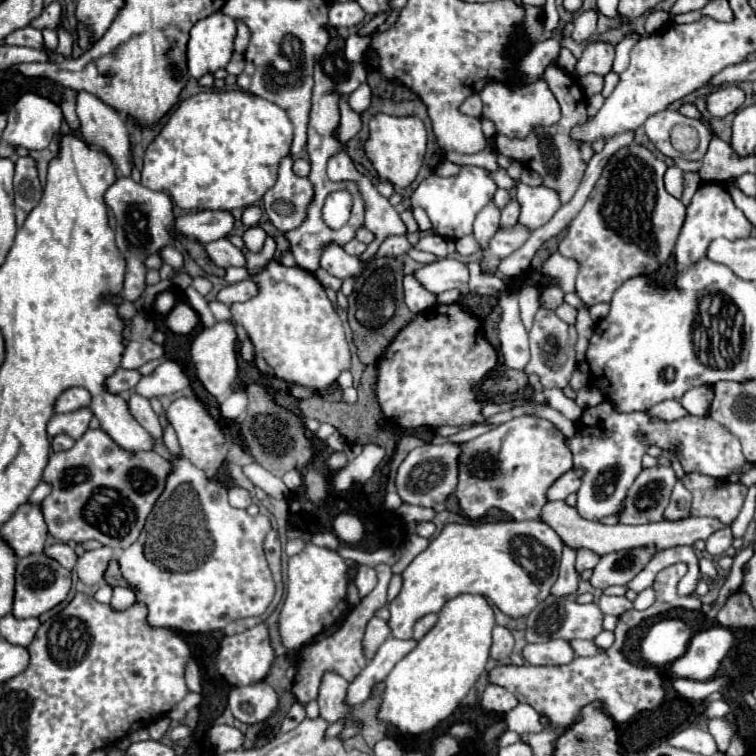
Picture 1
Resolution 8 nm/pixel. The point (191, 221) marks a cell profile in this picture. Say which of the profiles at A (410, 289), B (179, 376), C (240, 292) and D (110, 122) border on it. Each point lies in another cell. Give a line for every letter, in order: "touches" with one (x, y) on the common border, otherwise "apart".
A: apart
B: apart
C: apart
D: apart

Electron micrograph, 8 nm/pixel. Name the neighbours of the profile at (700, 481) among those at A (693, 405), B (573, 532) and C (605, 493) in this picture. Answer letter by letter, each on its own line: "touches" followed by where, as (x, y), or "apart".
A: apart
B: touches (712, 517)
C: touches (701, 474)

